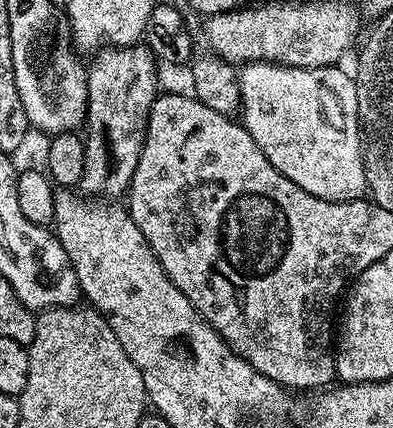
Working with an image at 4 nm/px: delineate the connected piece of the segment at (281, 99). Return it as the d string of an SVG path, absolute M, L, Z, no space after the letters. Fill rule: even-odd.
M249 62L238 71L241 124L253 136L257 148L265 152L269 164L277 168L297 188L330 202L352 202L368 193L363 167L363 147L359 128L359 101L355 78L335 66L306 70L273 62Z

